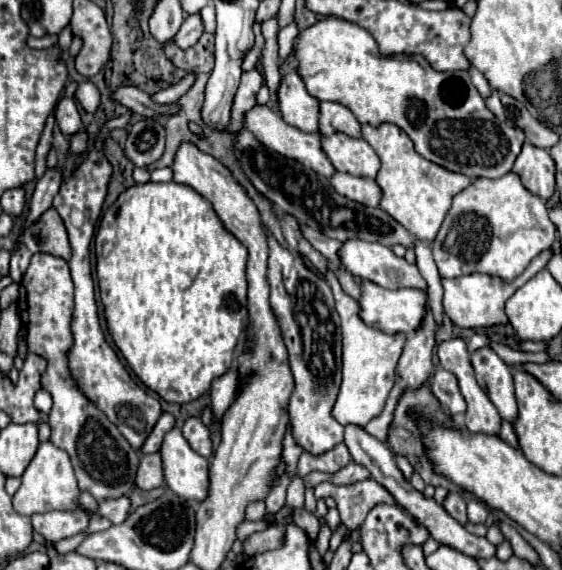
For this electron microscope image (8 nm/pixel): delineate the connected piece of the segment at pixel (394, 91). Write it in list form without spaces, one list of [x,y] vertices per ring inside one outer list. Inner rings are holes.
[[[325,18],[303,30],[295,40],[295,56],[299,62],[297,70],[313,98],[347,106],[361,124],[381,126],[383,122],[389,122],[399,126],[411,138],[419,156],[449,172],[469,178],[501,178],[503,174],[511,172],[513,162],[525,142],[525,134],[519,128],[499,122],[493,116],[467,72],[437,72],[423,56],[413,54],[383,56],[375,38],[353,22]]]

